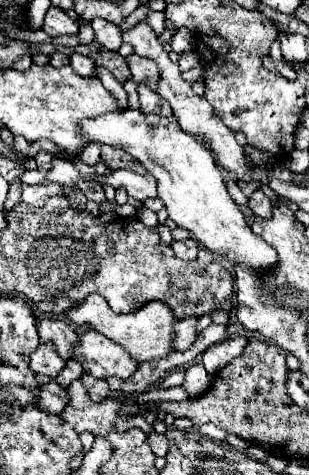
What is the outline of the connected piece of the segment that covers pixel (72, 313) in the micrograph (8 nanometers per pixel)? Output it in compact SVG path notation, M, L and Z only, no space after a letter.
M92 293L88 295L78 307L72 307L66 311L66 317L78 325L78 327L90 327L102 335L106 335L108 339L112 339L114 343L122 345L124 351L138 363L144 361L152 361L152 359L162 359L168 357L168 353L172 351L172 337L174 337L174 323L176 319L172 319L172 311L168 305L160 303L160 301L152 301L148 305L144 305L138 311L120 315L114 313L110 309L110 305L106 303L104 297Z

